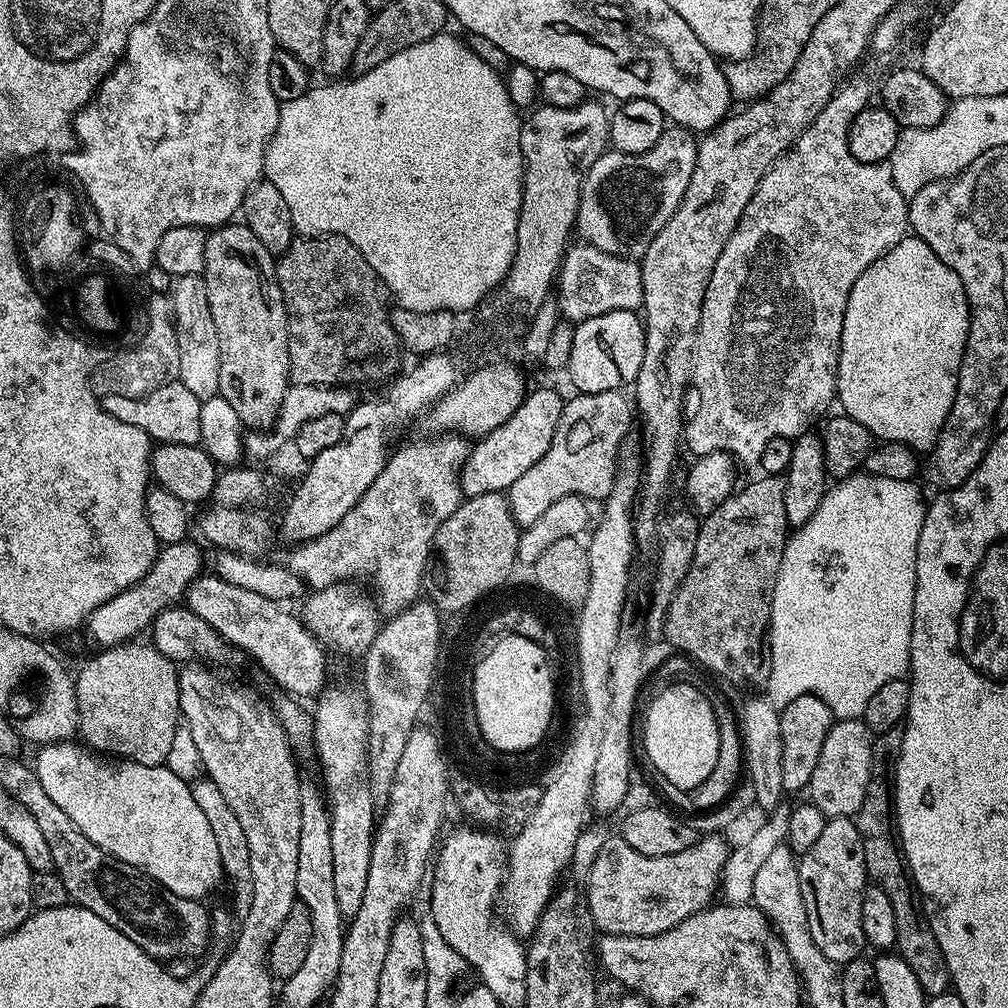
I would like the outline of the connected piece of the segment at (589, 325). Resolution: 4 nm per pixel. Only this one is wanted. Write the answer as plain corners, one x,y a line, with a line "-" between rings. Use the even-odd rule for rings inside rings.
610,310
589,320
579,321
568,344
566,374
577,393
619,392
635,385
646,350
644,322
636,312

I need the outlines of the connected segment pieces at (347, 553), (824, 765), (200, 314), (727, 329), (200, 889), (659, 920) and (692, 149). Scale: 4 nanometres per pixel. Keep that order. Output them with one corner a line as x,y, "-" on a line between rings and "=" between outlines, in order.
440,434
428,439
432,440
416,440
405,448
397,447
384,463
378,478
374,478
370,490
358,498
356,505
348,511
346,518
342,518
342,522
338,522
338,526
293,547
296,549
286,559
288,569
301,576
313,589
351,581
351,576
369,576
376,587
375,603
388,618
415,603
426,580
426,569
434,552
438,530
460,505
460,471
464,469
470,451
469,441
459,434
=
863,719
836,720
830,734
826,734
826,742
822,742
822,754
818,758
818,767
814,769
814,778
810,778
806,789
811,803
822,810
822,814
829,818
833,816
855,817
857,810
862,806
862,798
866,798
866,786
870,782
872,773
872,742
873,732
864,725
=
203,275
182,276
175,284
176,289
170,292
170,307
178,338
178,362
175,365
180,371
178,380
186,386
186,390
191,390
203,402
214,398
220,391
218,330
214,330
214,318
210,314
210,298
206,298
206,282
=
851,80
841,83
830,98
830,102
826,102
826,110
822,110
822,114
818,114
818,118
814,118
814,122
796,139
796,143
764,175
754,198
750,198
734,234
730,234
730,242
726,242
726,250
722,250
722,254
718,254
718,262
714,262
714,274
710,274
710,282
706,286
700,325
696,335
696,349
692,355
690,384
698,388
701,400
696,416
687,421
686,444
687,447
689,444
696,454
726,452
741,465
759,465
766,442
769,442
770,438
795,438
811,425
808,423
819,412
827,410
828,403
831,400
833,403
837,399
836,375
840,369
840,339
842,338
842,326
850,290
854,290
854,282
858,282
860,275
879,256
884,255
888,249
893,248
897,242
909,235
908,200
898,190
894,179
893,165
888,162
882,164
858,162
858,158
854,158
854,154
850,154
850,142
848,141
850,126
854,122
854,118
858,118
860,111
869,107
871,100
868,99
874,96
874,84
872,88
870,81
=
65,742
45,744
34,761
36,777
42,782
42,790
50,799
106,854
134,866
139,872
157,880
167,892
178,894
187,900
203,901
225,879
222,858
214,830
206,822
198,802
194,802
189,781
178,778
167,766
142,766
133,760
117,759
113,762
107,755
93,754
83,743
=
704,834
697,839
694,846
678,854
650,858
646,854
638,854
638,850
634,850
634,846
626,843
620,835
609,835
602,850
598,850
598,858
594,858
594,866
590,866
586,885
586,906
592,912
594,924
601,928
601,933
614,936
657,936
709,907
722,883
724,867
728,861
730,844
724,839
720,834
=
669,127
648,152
627,156
605,150
584,175
575,235
611,256
643,257
658,230
682,202
696,165
697,137
686,128

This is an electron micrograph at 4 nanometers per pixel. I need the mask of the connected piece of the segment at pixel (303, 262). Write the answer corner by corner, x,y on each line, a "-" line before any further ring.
341,236
293,239
291,246
279,253
276,260
276,281
280,283
288,315
290,376
295,383
306,386
376,384
379,380
391,381
401,371
402,341
392,324
389,290
370,262
362,258
354,242

